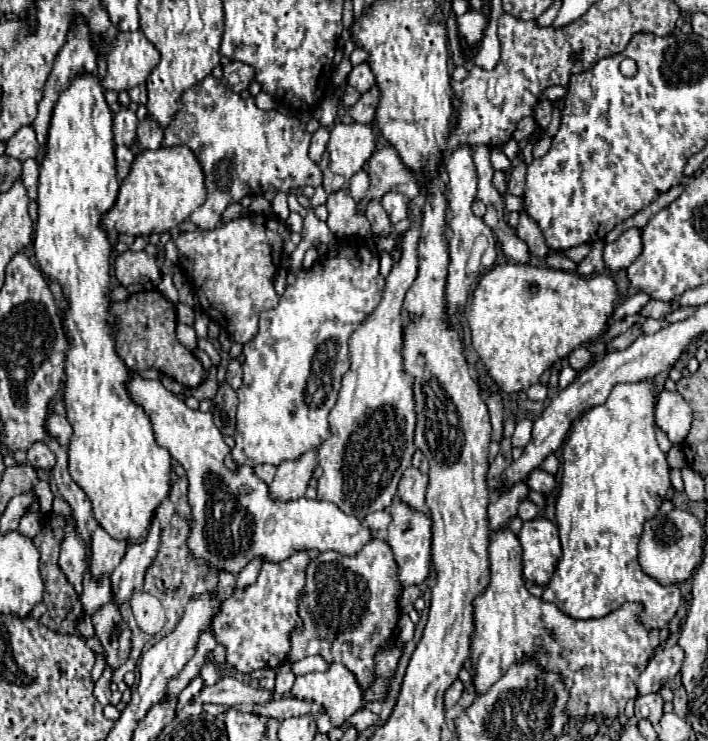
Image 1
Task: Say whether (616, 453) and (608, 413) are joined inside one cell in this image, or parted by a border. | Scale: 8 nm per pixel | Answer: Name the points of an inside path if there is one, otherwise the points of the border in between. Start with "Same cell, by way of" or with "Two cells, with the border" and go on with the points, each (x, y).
Same cell, by way of (609, 444)

